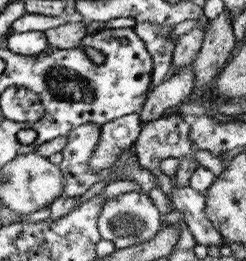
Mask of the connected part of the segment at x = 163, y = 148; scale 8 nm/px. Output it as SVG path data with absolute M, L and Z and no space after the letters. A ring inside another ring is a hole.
M180 113L160 116L142 125L141 132L134 142L134 152L139 164L145 170L150 170L156 178L156 186L167 197L170 196L172 180L170 176L163 174L160 162L166 158L185 158L193 156L194 149L189 140L190 124L183 121ZM175 134L177 142L169 144L169 136Z

